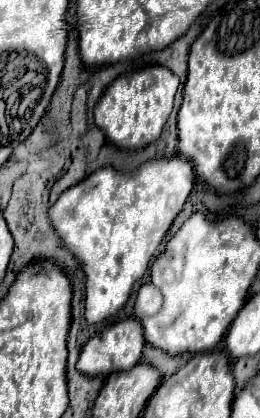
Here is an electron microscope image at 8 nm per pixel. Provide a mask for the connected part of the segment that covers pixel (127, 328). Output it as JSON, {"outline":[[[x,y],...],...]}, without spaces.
{"outline":[[[124,319],[88,339],[80,353],[76,369],[80,369],[80,373],[84,375],[110,375],[114,371],[126,371],[140,361],[142,349],[144,349],[142,323],[138,319]]]}

